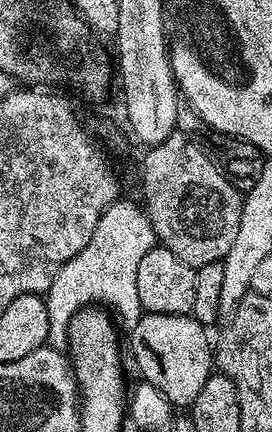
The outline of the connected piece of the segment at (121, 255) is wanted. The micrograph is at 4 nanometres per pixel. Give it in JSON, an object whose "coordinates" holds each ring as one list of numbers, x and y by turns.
{"coordinates":[[120,199,114,205,110,205,101,215,97,231,93,231,93,239,89,239,85,251,69,259,69,263,61,267,61,271,48,287,45,300,49,311,47,340,50,348,62,350,68,344,67,332,71,320,82,309,96,303,115,305,114,316,118,324,127,331,143,316,141,299,137,299,137,266,141,264,141,259,145,259,145,255,149,255,149,251,155,248,157,238,146,212,136,205,126,199]]}

